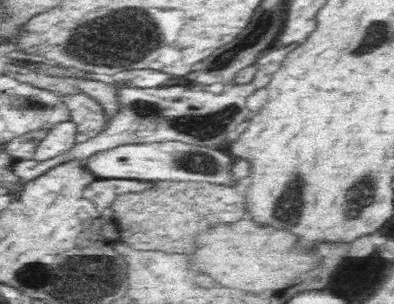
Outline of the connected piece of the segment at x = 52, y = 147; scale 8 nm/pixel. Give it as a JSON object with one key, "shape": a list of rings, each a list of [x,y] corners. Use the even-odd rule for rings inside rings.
{"shape":[[[71,121],[53,127],[39,142],[37,149],[35,149],[34,160],[47,161],[55,159],[66,151],[73,149],[77,144],[75,142],[77,133],[76,126]]]}

